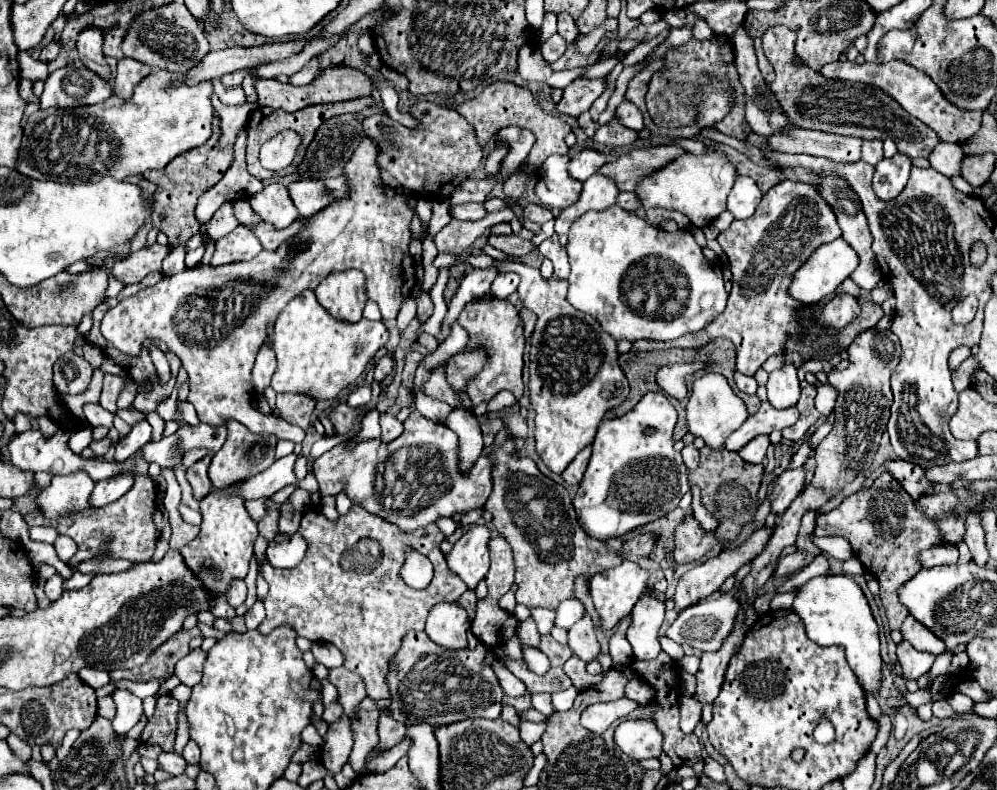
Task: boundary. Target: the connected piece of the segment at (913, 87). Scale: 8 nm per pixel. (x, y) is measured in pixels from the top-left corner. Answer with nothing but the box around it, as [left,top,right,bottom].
[820,61,981,143]

